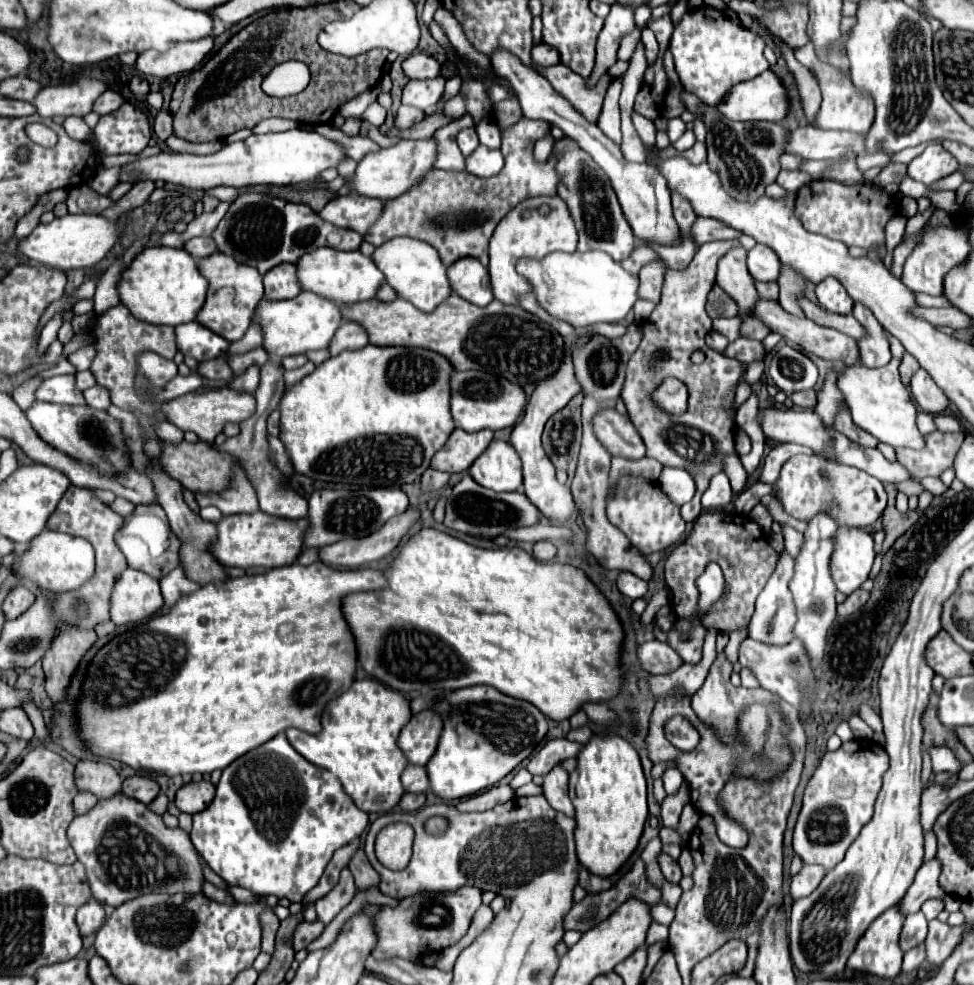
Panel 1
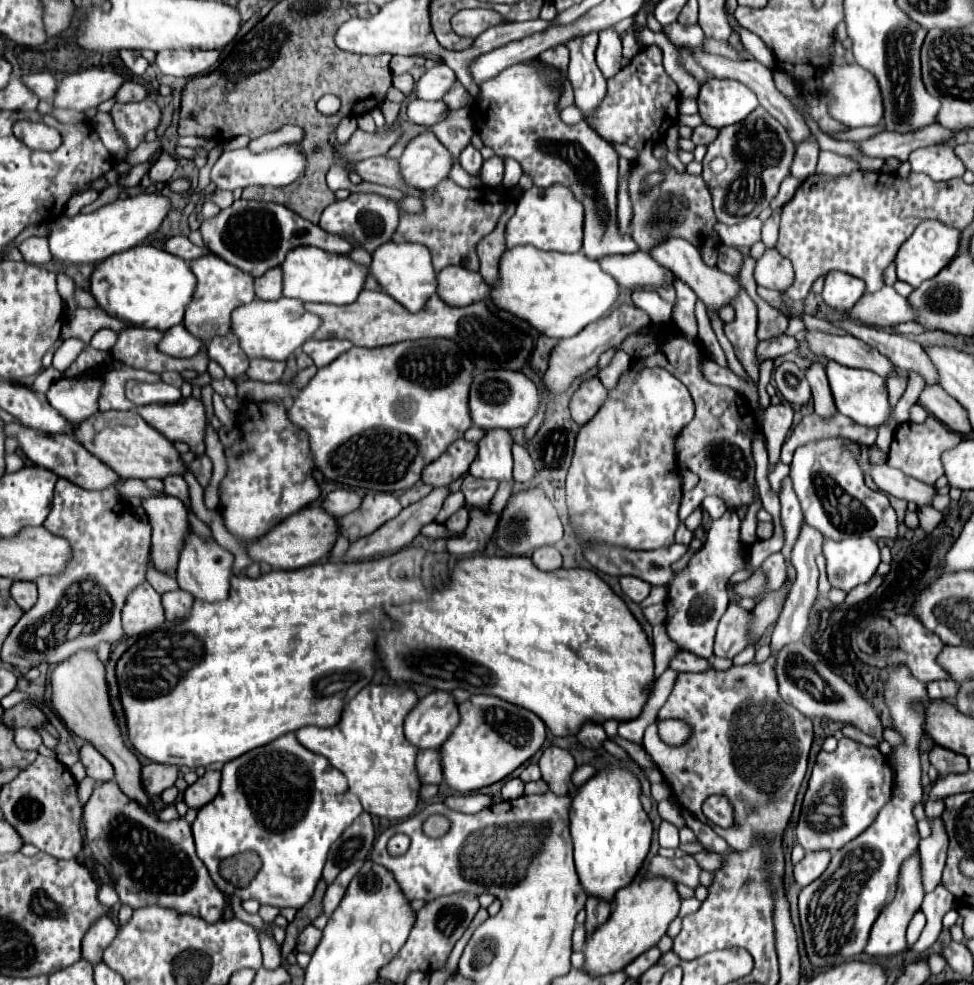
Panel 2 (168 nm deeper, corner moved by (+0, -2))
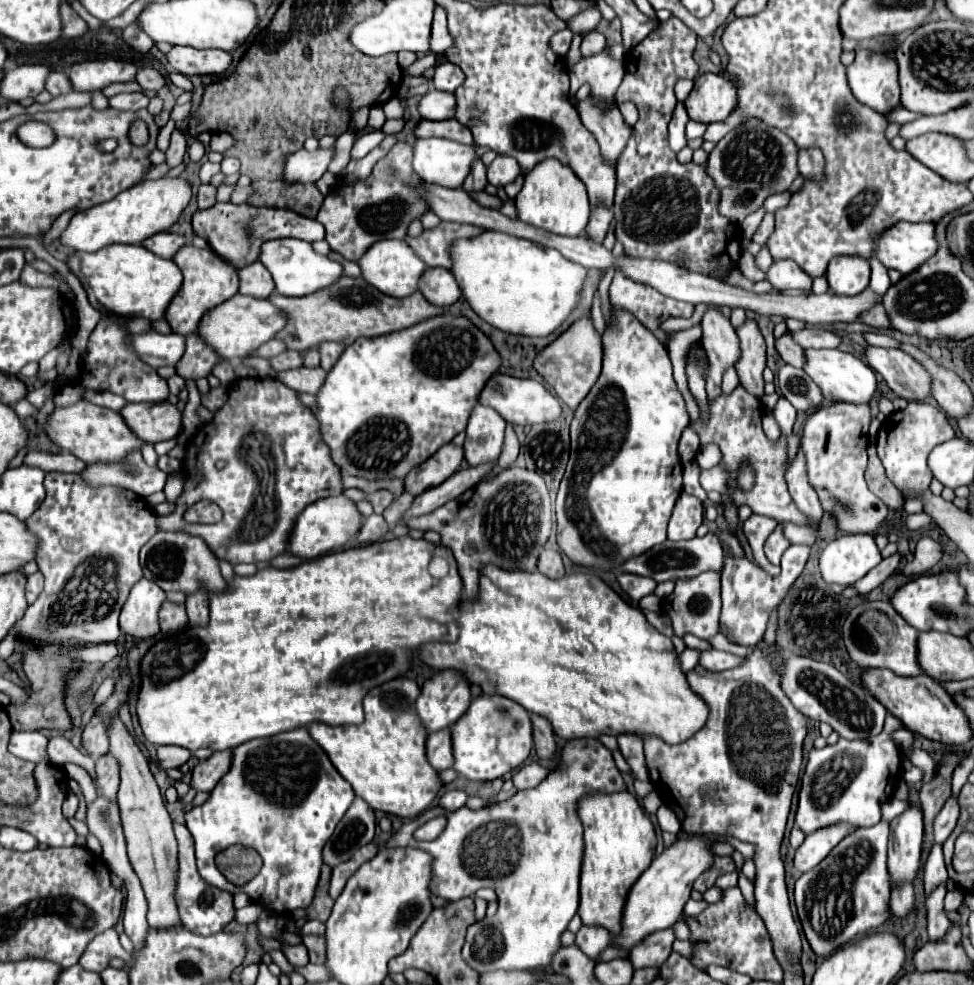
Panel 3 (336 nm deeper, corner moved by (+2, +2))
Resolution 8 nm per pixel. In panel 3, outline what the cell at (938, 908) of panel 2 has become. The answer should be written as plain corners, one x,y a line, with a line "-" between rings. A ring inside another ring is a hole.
932,845
932,851
930,851
928,861
924,865
924,891
926,891
926,895
930,895
930,891
934,891
934,887
938,887
942,883
948,883
942,845

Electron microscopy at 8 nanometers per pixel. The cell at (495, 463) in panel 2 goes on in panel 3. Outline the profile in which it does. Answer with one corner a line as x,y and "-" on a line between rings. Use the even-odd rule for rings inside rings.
476,405
468,421
464,441
464,459
468,465
476,467
496,463
504,445
504,429
506,421
492,407

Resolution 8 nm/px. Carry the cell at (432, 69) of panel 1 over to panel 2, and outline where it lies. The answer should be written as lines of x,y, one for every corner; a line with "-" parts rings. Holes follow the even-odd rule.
392,57
390,69
392,69
394,73
406,73
406,71
412,69
414,65
422,65
420,59
422,59
422,57
-
416,61
418,61
418,63
416,63

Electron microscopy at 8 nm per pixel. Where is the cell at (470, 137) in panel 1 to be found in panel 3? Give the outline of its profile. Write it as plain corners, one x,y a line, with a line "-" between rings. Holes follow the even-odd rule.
476,159
476,161
472,163
470,175
468,175
466,181
464,181
464,189
466,189
466,191
482,191
486,183
488,183
488,181
486,181
486,165
482,163
482,159

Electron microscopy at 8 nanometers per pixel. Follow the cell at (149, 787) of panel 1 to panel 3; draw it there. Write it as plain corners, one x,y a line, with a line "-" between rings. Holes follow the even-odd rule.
158,747
156,749
156,765
166,771
166,769
178,769
184,765
190,757
190,751
182,747

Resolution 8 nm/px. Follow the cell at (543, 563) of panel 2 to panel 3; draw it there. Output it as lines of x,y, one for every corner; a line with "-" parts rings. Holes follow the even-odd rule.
544,549
538,557
538,571
548,575
550,579
558,579
564,575
564,563
562,563
562,555
554,549

